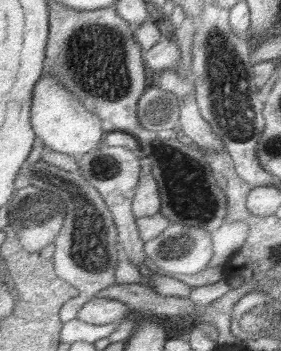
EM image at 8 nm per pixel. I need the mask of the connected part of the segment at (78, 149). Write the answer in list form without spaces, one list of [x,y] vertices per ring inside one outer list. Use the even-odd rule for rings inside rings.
[[[46,72],[34,86],[30,124],[46,148],[52,148],[54,152],[60,152],[60,154],[78,156],[78,158],[84,156],[84,152],[90,152],[92,148],[102,144],[102,136],[104,136],[98,116],[84,110],[78,98],[74,94],[68,94],[68,90],[64,90],[56,82],[56,78],[52,78]]]

